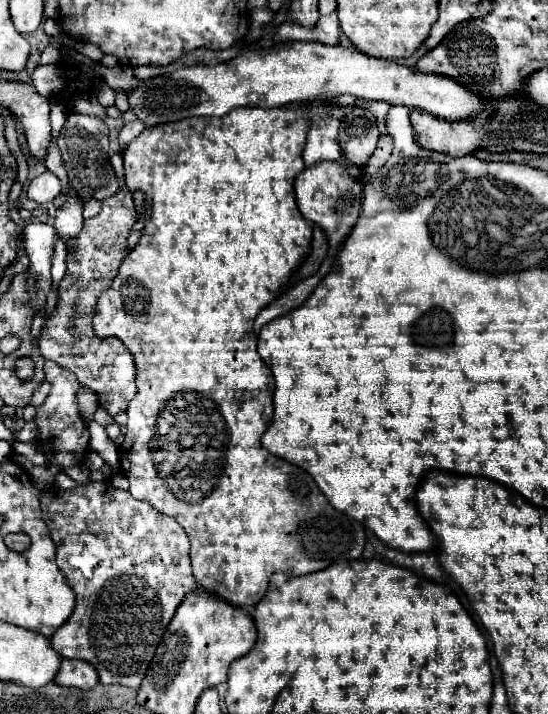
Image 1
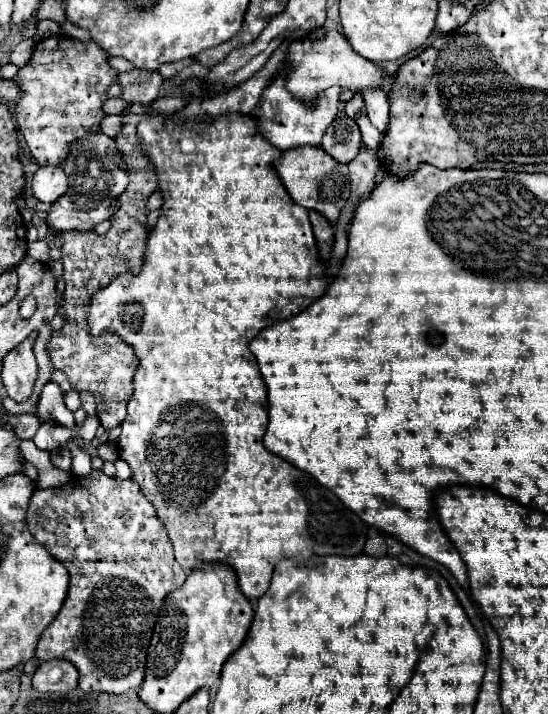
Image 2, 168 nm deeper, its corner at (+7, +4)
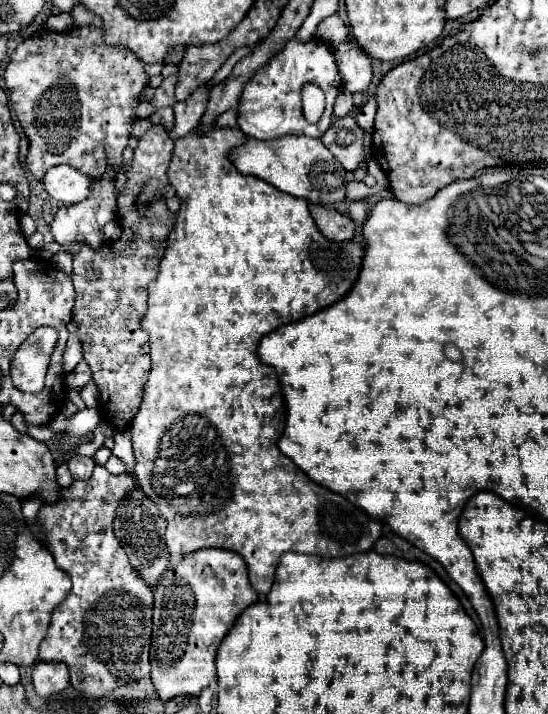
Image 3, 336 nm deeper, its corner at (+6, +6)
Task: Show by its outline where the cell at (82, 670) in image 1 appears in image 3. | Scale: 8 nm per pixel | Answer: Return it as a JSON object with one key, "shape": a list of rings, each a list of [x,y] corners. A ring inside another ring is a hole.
{"shape":[[[39,661],[33,669],[33,685],[37,695],[47,697],[69,687],[69,669],[65,663]]]}

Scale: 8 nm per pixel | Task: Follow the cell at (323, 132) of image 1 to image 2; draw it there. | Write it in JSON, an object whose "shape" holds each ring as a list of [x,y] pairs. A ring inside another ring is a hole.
{"shape":[[[282,71],[280,75],[276,75],[270,85],[262,91],[260,103],[256,105],[256,109],[252,111],[252,117],[256,117],[258,129],[260,133],[264,133],[264,137],[268,137],[268,141],[272,145],[276,145],[276,149],[286,151],[286,149],[294,149],[294,147],[302,147],[302,145],[320,145],[324,129],[334,121],[336,113],[338,113],[338,95],[340,95],[340,87],[330,87],[324,93],[320,93],[318,103],[314,109],[304,107],[304,103],[300,103],[296,97],[292,97],[284,85],[288,71]]]}

